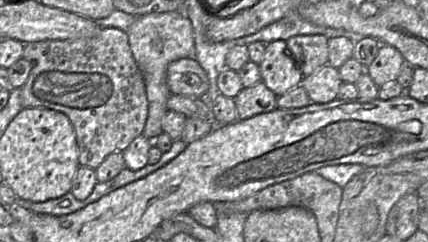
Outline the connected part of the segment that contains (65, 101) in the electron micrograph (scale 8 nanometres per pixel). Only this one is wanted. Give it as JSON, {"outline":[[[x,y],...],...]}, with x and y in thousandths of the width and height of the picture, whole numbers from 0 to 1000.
{"outline":[[[238,116],[234,136],[215,157],[175,165],[103,165],[61,178],[56,186],[54,240],[72,260],[72,293],[51,364],[51,450],[107,442],[150,467],[164,496],[175,537],[182,612],[182,665],[187,686],[224,698],[243,657],[266,628],[287,628],[304,591],[334,550],[346,488],[346,413],[341,364],[329,289],[325,285],[304,202],[297,136],[271,116]]]}

